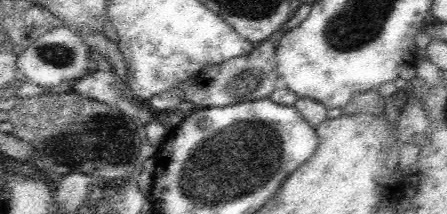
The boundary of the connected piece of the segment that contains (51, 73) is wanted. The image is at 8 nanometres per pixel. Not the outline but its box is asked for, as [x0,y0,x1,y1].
[17,26,91,87]

